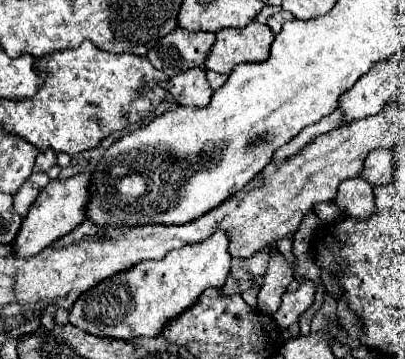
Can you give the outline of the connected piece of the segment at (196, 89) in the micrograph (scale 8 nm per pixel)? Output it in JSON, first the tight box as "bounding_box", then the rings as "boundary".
{"bounding_box":[163,67,213,107],"boundary":[[[199,67],[171,77],[163,87],[173,95],[173,99],[179,105],[189,105],[189,107],[205,107],[213,95],[205,79],[205,71],[201,71]]]}

